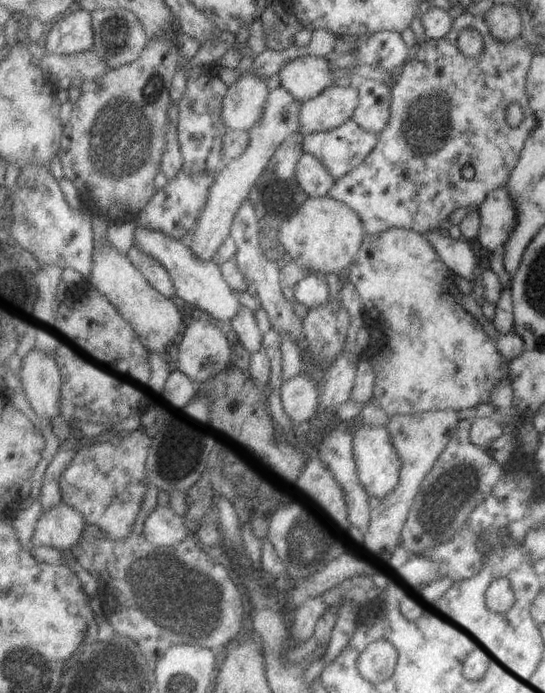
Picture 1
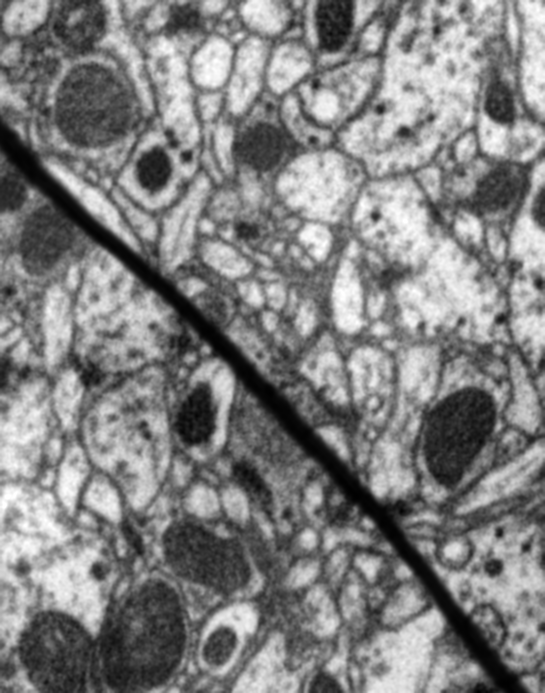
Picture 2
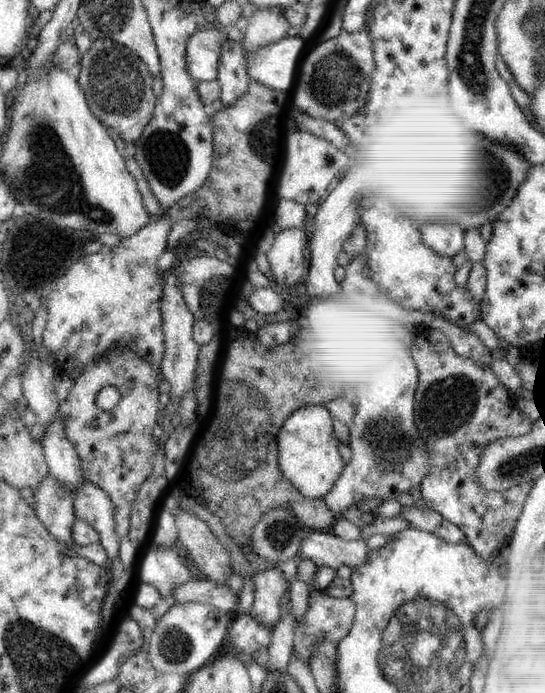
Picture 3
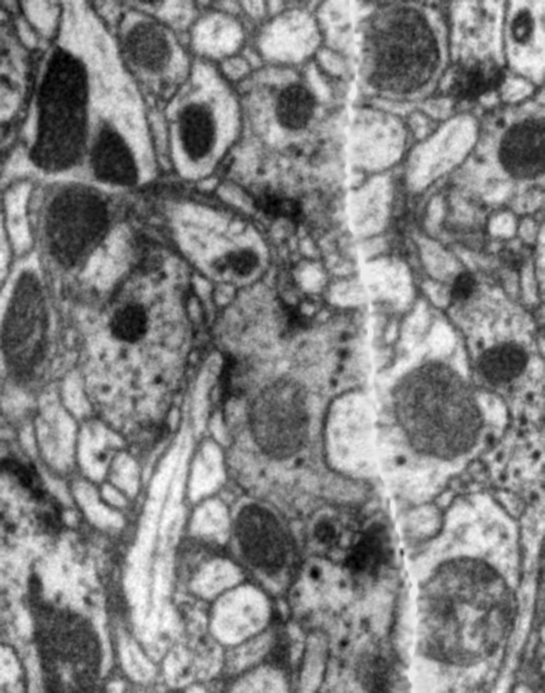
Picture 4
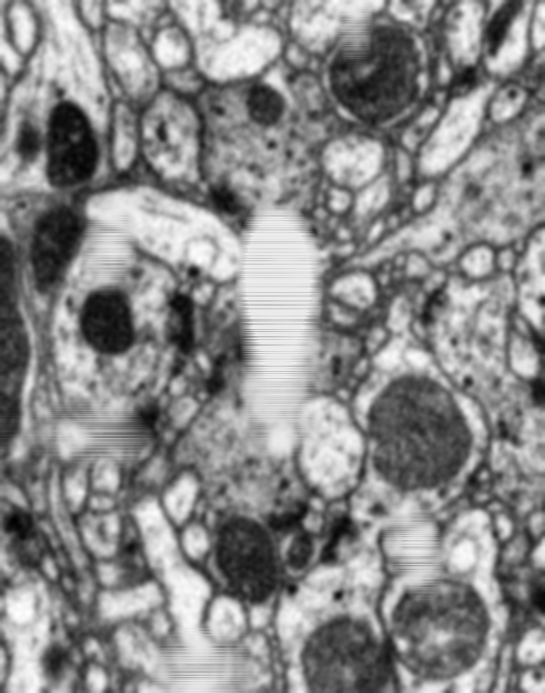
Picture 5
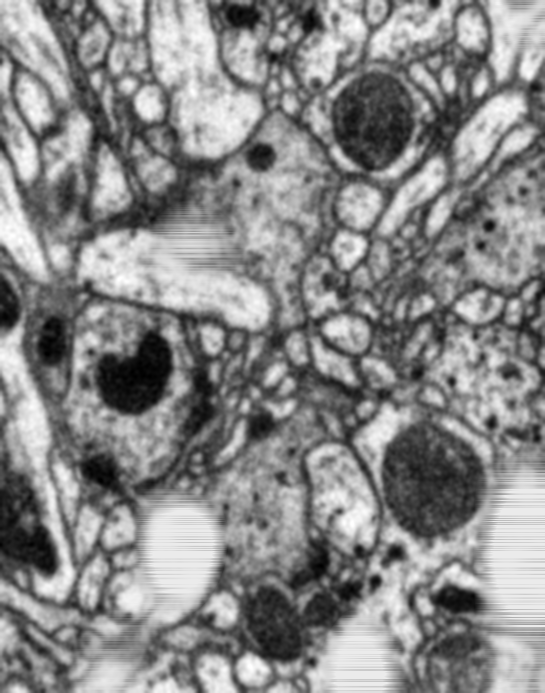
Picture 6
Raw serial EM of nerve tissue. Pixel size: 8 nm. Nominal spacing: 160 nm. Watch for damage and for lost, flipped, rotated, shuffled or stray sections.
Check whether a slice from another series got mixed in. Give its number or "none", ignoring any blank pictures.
none

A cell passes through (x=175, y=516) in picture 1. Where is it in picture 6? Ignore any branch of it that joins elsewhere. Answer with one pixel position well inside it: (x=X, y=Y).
(x=222, y=610)

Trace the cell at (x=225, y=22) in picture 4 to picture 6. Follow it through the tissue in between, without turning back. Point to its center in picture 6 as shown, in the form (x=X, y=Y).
(x=150, y=104)

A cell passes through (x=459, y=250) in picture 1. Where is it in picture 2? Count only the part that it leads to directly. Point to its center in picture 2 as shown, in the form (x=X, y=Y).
(x=469, y=231)

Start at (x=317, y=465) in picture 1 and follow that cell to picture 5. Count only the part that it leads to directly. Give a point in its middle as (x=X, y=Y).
(x=334, y=448)

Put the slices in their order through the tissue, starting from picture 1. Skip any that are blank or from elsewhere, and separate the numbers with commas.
1, 2, 3, 4, 5, 6

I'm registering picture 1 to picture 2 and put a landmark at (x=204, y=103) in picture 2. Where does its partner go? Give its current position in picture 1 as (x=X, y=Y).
(x=223, y=146)

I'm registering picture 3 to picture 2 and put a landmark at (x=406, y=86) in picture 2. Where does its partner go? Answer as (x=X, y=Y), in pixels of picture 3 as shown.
(x=380, y=74)

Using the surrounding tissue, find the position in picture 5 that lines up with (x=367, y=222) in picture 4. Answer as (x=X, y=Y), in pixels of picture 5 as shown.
(x=349, y=243)

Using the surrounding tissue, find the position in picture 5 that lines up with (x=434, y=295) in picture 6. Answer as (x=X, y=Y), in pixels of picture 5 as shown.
(x=427, y=252)

